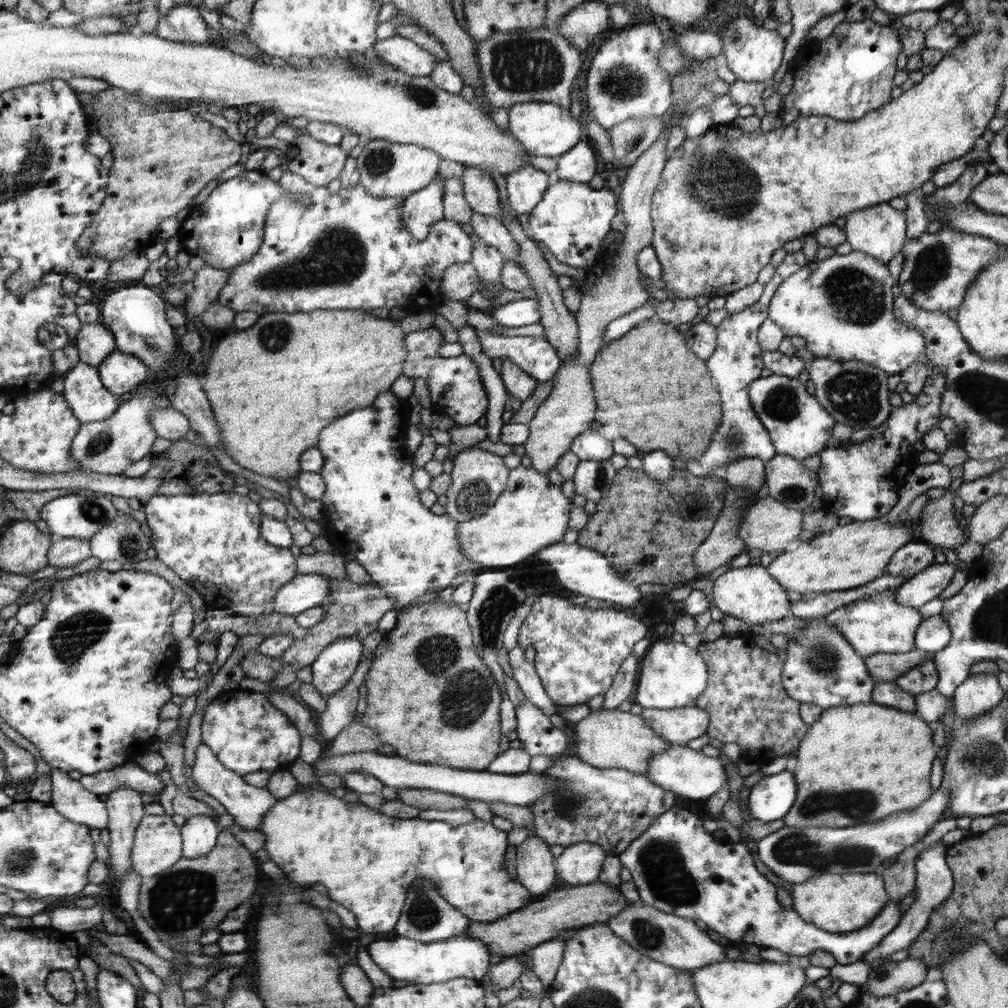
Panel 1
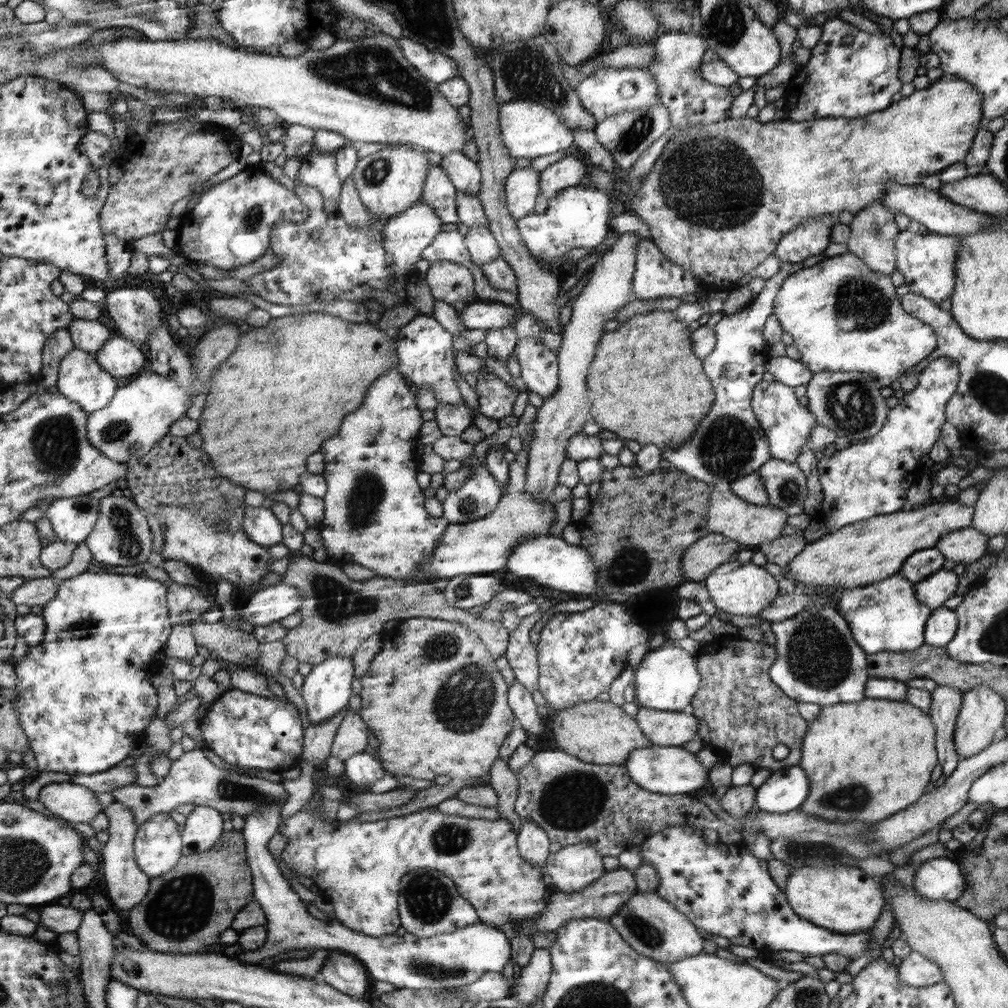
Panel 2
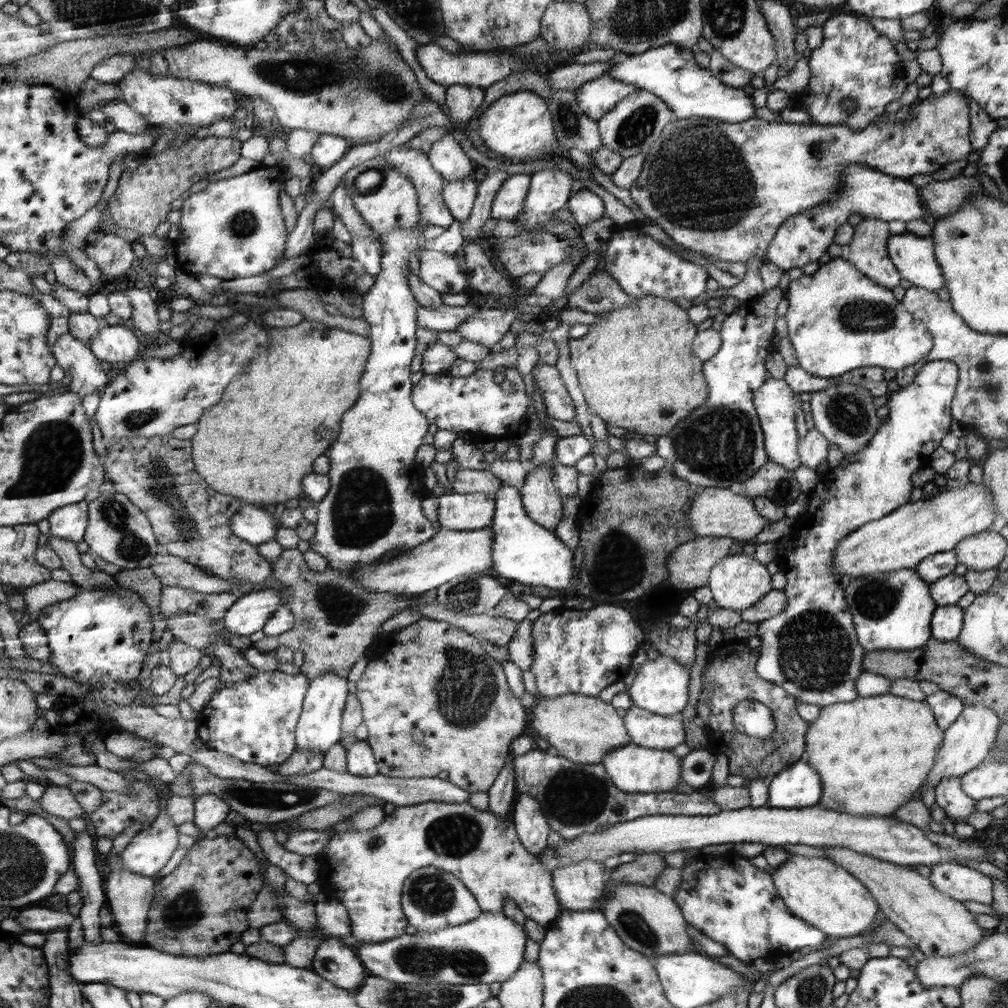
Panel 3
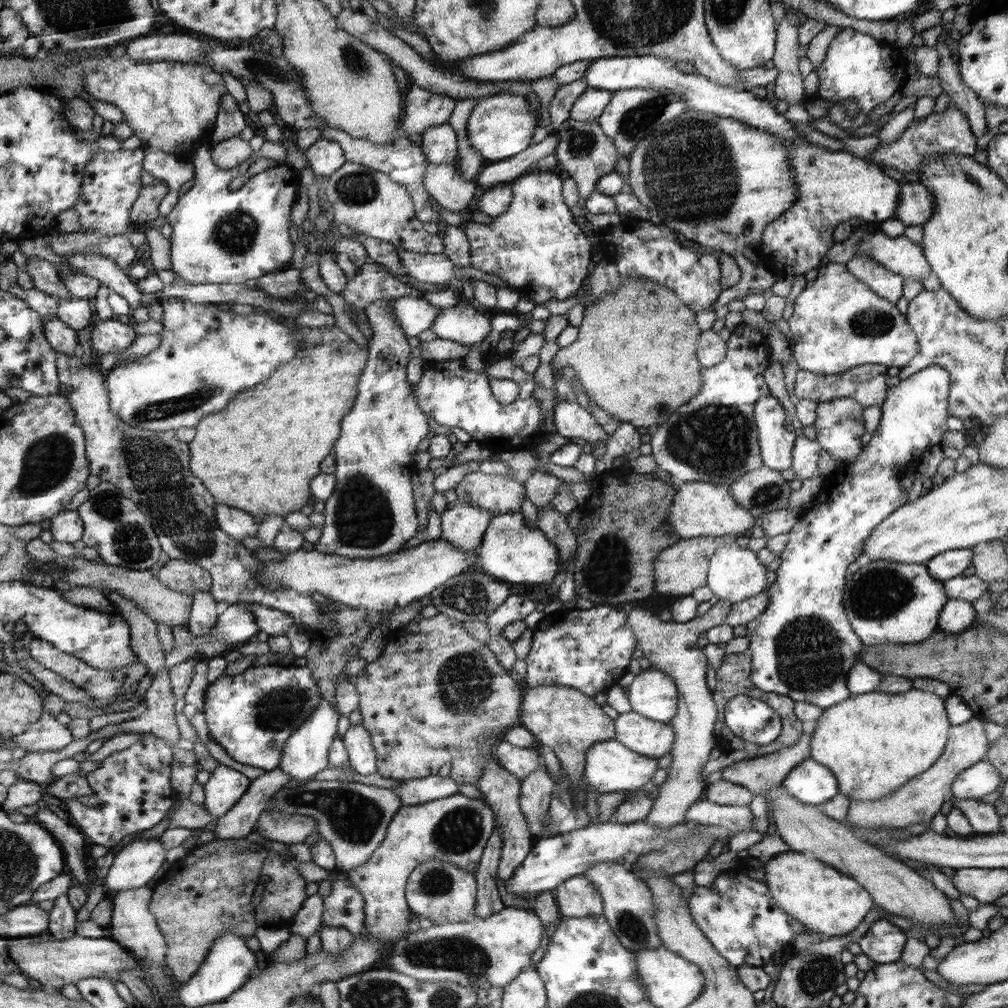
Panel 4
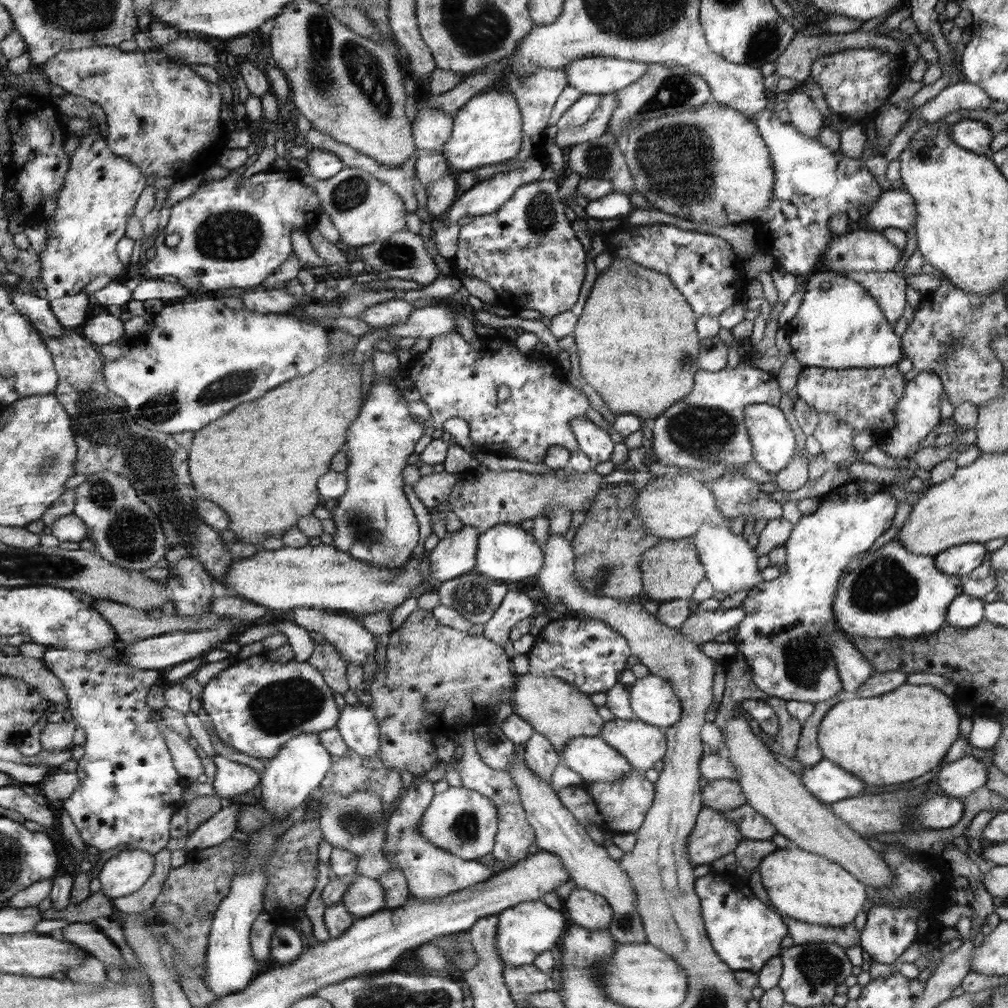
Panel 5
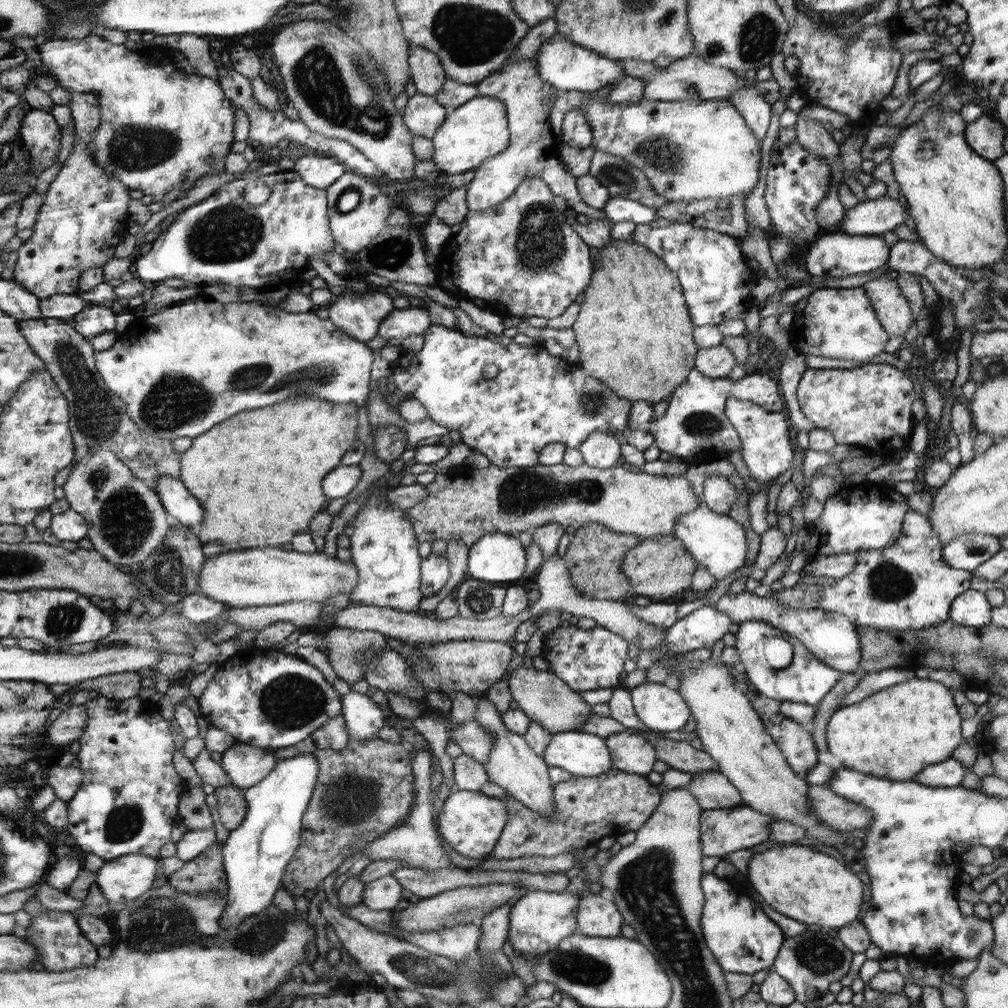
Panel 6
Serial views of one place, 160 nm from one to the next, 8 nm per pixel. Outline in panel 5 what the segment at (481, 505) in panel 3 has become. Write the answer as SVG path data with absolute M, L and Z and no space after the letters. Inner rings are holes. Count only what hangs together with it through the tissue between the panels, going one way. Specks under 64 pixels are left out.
M463 526L458 532L450 532L438 542L434 550L428 554L428 570L433 590L443 582L454 580L464 574L474 572L477 563L478 530L474 526Z

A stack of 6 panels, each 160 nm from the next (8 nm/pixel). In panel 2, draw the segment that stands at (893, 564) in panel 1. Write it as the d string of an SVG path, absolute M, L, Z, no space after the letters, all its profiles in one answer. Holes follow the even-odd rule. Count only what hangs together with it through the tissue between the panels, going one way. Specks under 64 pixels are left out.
M926 548L910 556L906 564L902 564L899 575L908 579L910 583L922 582L928 576L944 569L946 558L936 548Z

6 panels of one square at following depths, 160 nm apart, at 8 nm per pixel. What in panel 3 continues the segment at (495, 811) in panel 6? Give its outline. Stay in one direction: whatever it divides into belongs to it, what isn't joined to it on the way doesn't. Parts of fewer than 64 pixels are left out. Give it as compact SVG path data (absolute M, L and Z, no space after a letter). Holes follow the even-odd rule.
M423 802L415 806L396 807L380 825L370 830L336 832L323 846L317 865L330 868L329 882L333 896L345 905L351 922L351 935L362 942L384 942L405 933L409 921L401 906L403 882L415 870L435 866L461 879L474 898L480 903L481 912L498 914L503 912L505 898L511 898L526 918L544 926L556 921L564 909L560 908L551 872L541 858L526 850L517 835L514 822L498 818L492 812L482 812L469 802L448 804L447 802Z

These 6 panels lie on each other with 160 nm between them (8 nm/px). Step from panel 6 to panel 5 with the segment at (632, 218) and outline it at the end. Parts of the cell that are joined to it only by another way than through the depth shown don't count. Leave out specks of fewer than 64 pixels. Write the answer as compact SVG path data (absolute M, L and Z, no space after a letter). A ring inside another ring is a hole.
M613 192L602 198L588 201L585 212L588 217L596 220L619 219L624 222L633 208L629 196Z

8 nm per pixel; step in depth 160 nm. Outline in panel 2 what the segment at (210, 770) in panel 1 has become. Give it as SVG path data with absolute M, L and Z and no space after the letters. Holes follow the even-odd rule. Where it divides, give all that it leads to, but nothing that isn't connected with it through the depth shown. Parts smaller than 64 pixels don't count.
M280 803L260 808L244 817L241 833L248 845L248 861L253 873L255 901L260 904L268 919L265 924L267 936L264 946L258 950L245 952L243 958L250 963L270 960L280 953L304 948L314 953L316 950L340 950L360 960L373 977L391 982L398 989L444 990L458 989L476 982L485 972L500 972L511 959L512 943L505 929L490 926L480 921L454 932L440 933L430 938L418 938L406 933L403 936L391 934L380 938L359 933L344 926L338 919L322 921L312 917L300 896L292 889L282 875L278 862L267 847L268 841L280 828Z

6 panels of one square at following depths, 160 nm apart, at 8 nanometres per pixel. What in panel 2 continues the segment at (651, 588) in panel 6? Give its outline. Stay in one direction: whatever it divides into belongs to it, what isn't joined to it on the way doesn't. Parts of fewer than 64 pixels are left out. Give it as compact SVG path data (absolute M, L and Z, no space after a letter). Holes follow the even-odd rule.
M716 532L694 542L694 545L685 550L682 558L685 582L704 582L718 567L731 562L730 559L738 552L740 545Z

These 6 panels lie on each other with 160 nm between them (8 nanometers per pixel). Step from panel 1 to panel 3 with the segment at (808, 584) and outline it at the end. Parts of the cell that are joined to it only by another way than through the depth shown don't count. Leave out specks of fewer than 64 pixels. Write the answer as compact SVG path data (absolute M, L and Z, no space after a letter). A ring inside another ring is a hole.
M964 481L964 487L959 489L938 489L931 496L924 496L916 502L909 501L884 518L867 522L858 530L852 531L852 534L848 534L846 538L842 538L842 542L834 548L834 558L832 558L834 569L838 575L848 575L853 579L875 573L888 574L901 569L915 569L920 562L926 559L926 556L950 552L964 538L990 530L996 517L993 498L983 483Z

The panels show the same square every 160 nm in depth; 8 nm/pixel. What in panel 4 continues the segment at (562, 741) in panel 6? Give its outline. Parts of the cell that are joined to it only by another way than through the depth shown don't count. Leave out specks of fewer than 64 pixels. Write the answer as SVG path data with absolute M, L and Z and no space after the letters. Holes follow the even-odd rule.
M616 739L598 742L587 750L585 778L590 787L599 793L624 792L624 790L640 790L652 786L653 776L658 770L658 759L638 754Z

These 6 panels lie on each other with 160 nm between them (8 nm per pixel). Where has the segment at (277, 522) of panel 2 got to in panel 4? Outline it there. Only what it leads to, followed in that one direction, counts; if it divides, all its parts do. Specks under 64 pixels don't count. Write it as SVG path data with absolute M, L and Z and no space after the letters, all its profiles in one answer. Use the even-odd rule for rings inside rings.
M220 503L215 506L215 518L221 530L238 541L246 537L256 537L261 524L249 512Z

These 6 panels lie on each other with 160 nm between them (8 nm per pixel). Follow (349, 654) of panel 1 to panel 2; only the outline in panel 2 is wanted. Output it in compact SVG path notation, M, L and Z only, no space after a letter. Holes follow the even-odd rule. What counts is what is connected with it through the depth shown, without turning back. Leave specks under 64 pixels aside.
M342 655L331 656L324 662L313 666L310 673L304 677L302 698L306 704L306 712L310 719L310 726L330 720L338 711L348 707L348 700L352 698L352 681L355 677L353 660Z

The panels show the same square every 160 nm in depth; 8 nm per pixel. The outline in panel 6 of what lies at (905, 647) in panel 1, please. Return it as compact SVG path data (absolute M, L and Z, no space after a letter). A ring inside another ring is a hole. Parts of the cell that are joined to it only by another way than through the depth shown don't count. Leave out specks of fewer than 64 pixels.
M908 509L904 517L901 534L890 548L880 550L861 550L856 556L856 567L850 575L836 580L834 585L822 586L819 590L820 601L816 609L842 614L857 627L871 626L878 630L904 631L918 630L937 625L949 619L952 602L970 589L972 574L954 569L942 559L942 543L930 525L927 516Z

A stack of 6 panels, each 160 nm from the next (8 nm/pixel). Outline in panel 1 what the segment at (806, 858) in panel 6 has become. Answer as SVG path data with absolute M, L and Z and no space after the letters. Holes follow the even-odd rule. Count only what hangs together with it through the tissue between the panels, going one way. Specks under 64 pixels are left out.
M880 871L874 873L817 873L802 884L792 884L793 910L806 922L832 934L849 933L864 928L880 914L891 900Z

